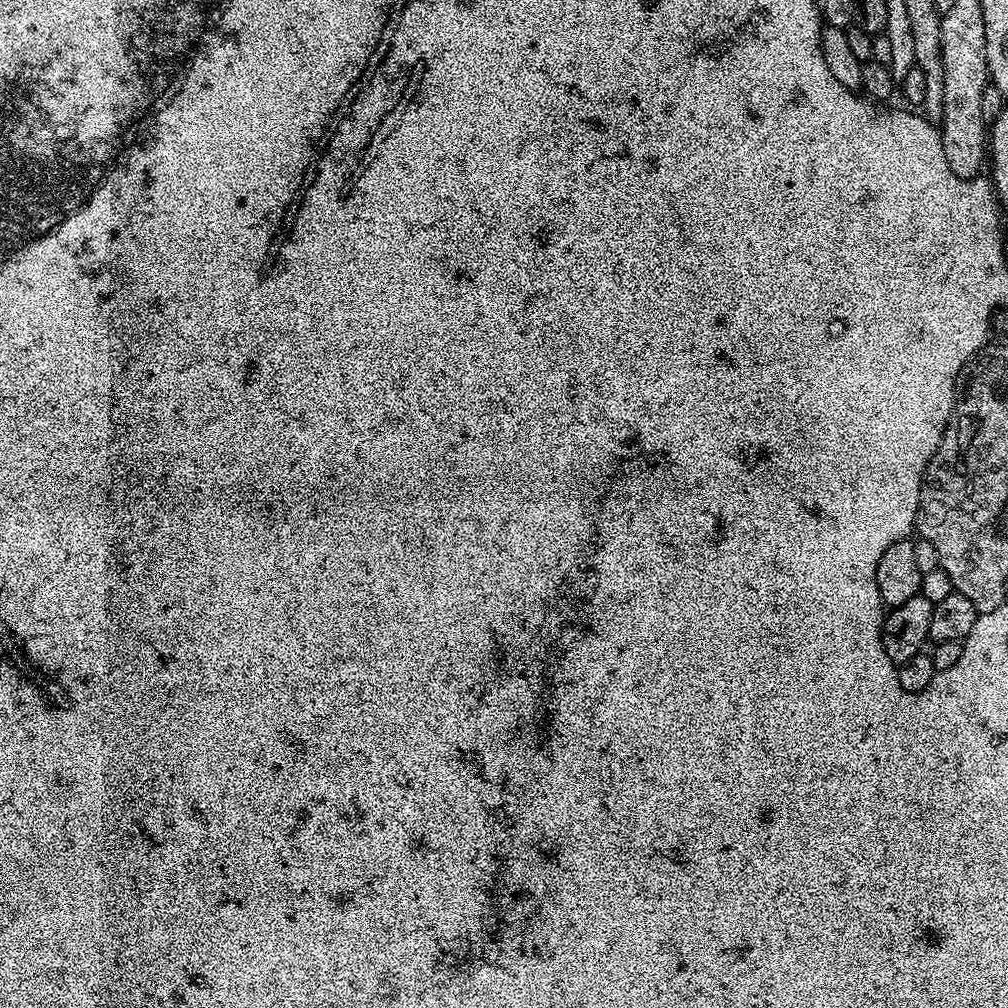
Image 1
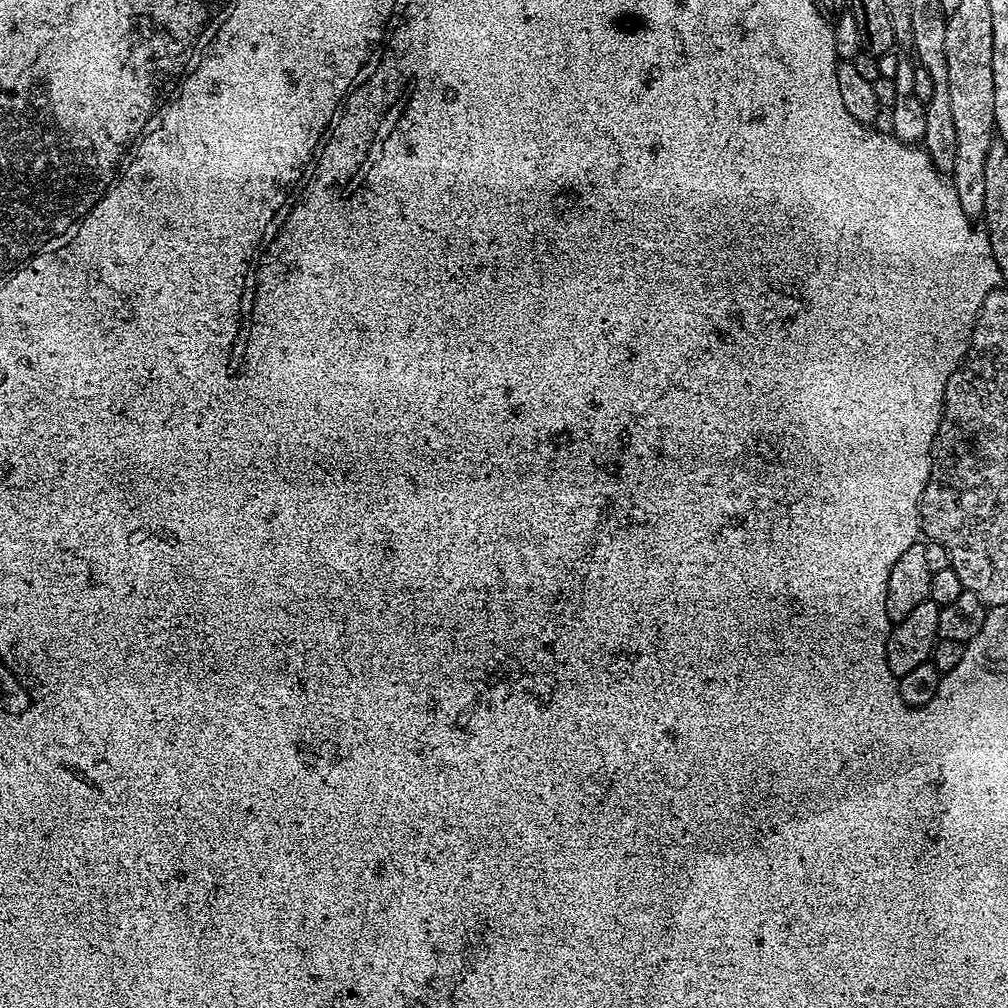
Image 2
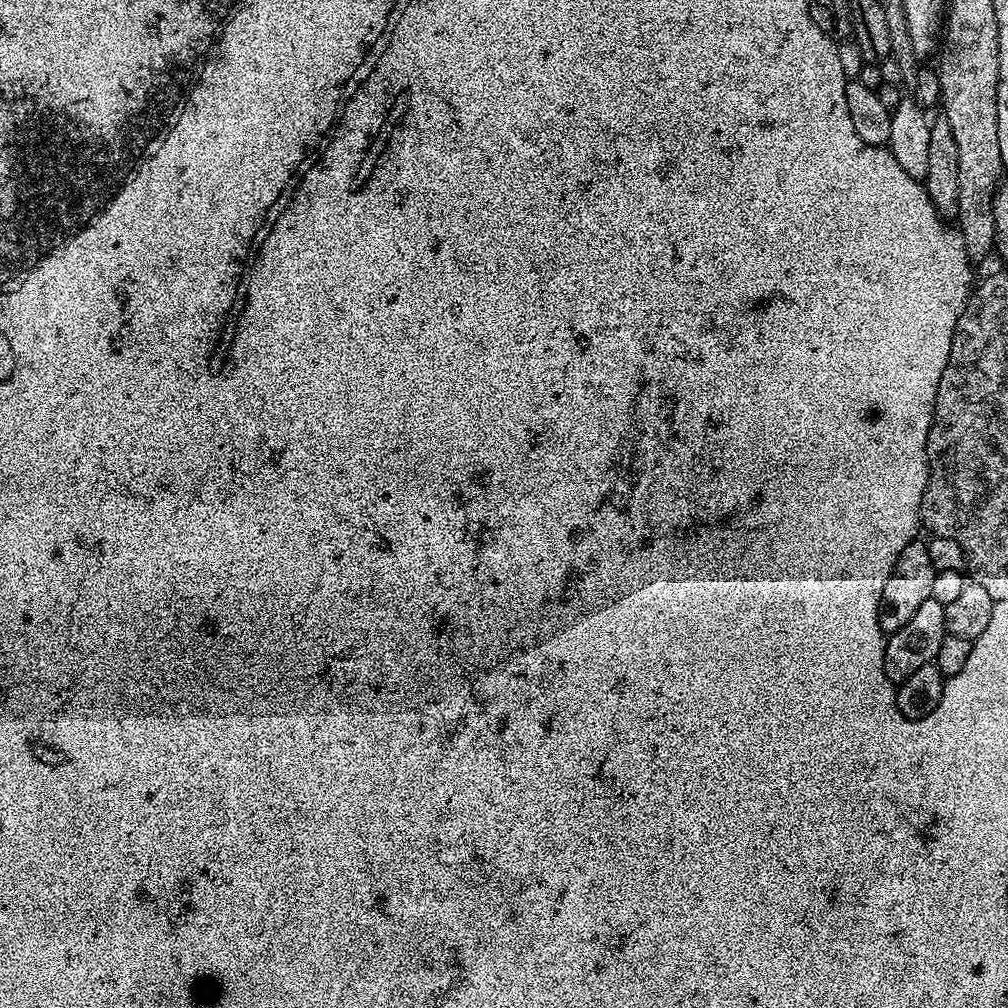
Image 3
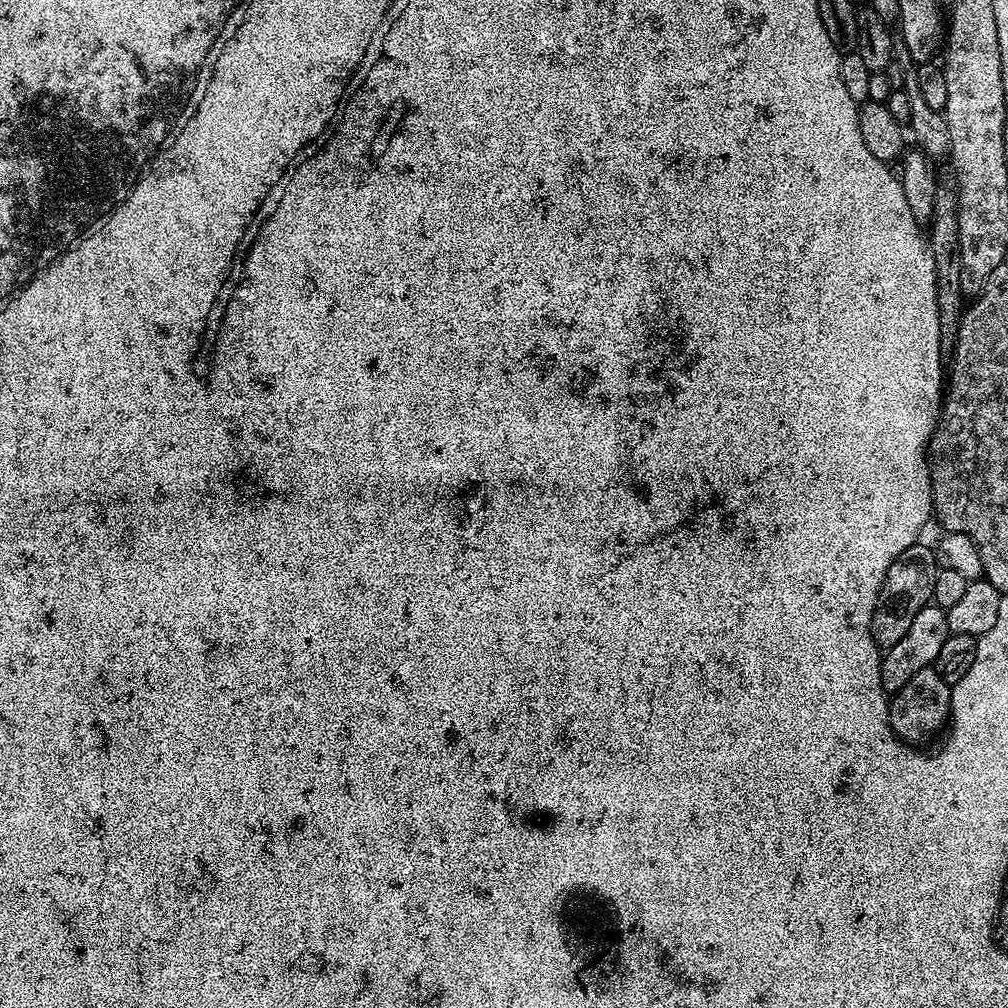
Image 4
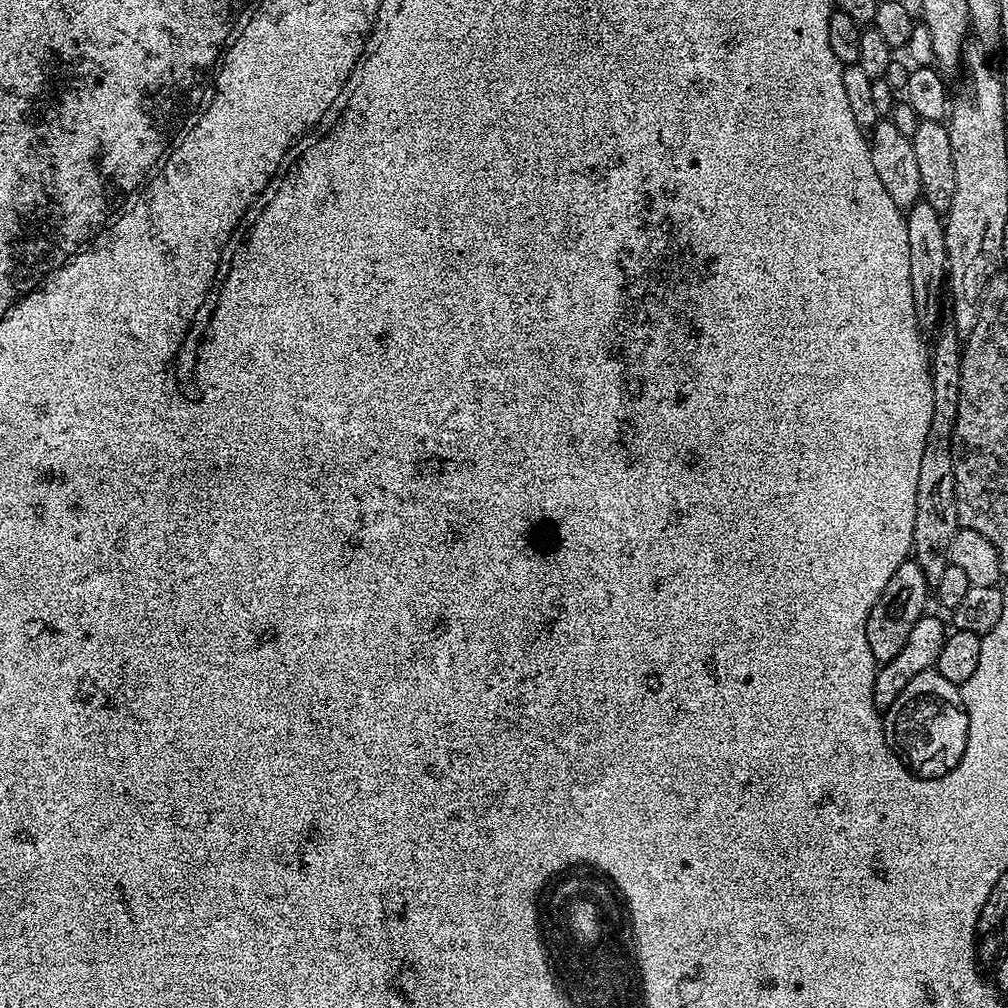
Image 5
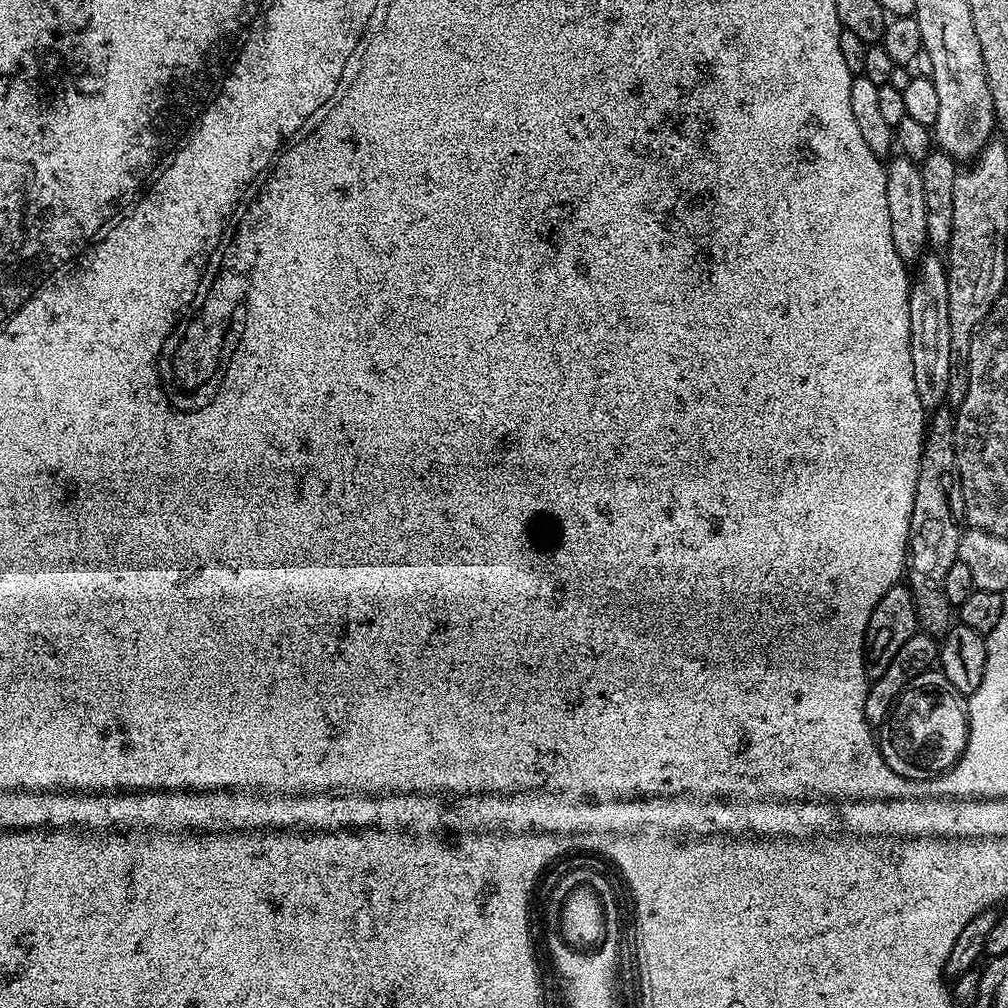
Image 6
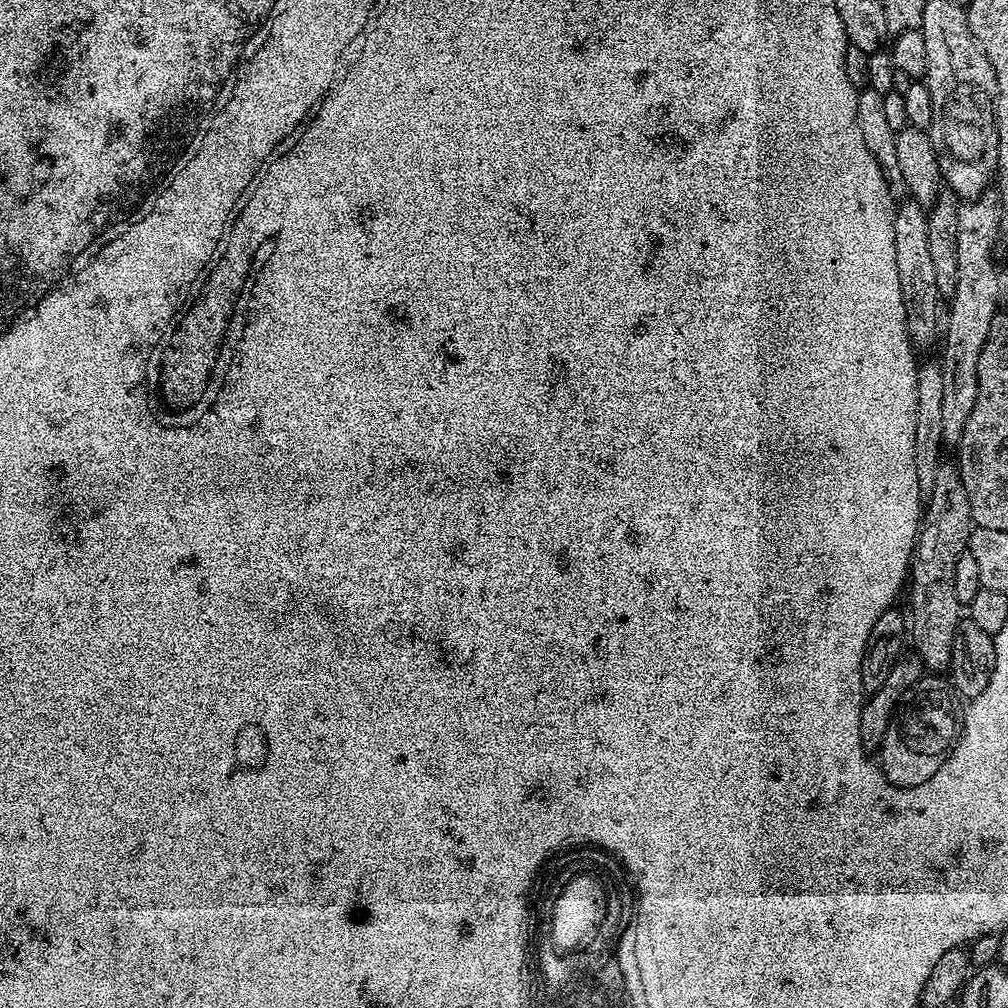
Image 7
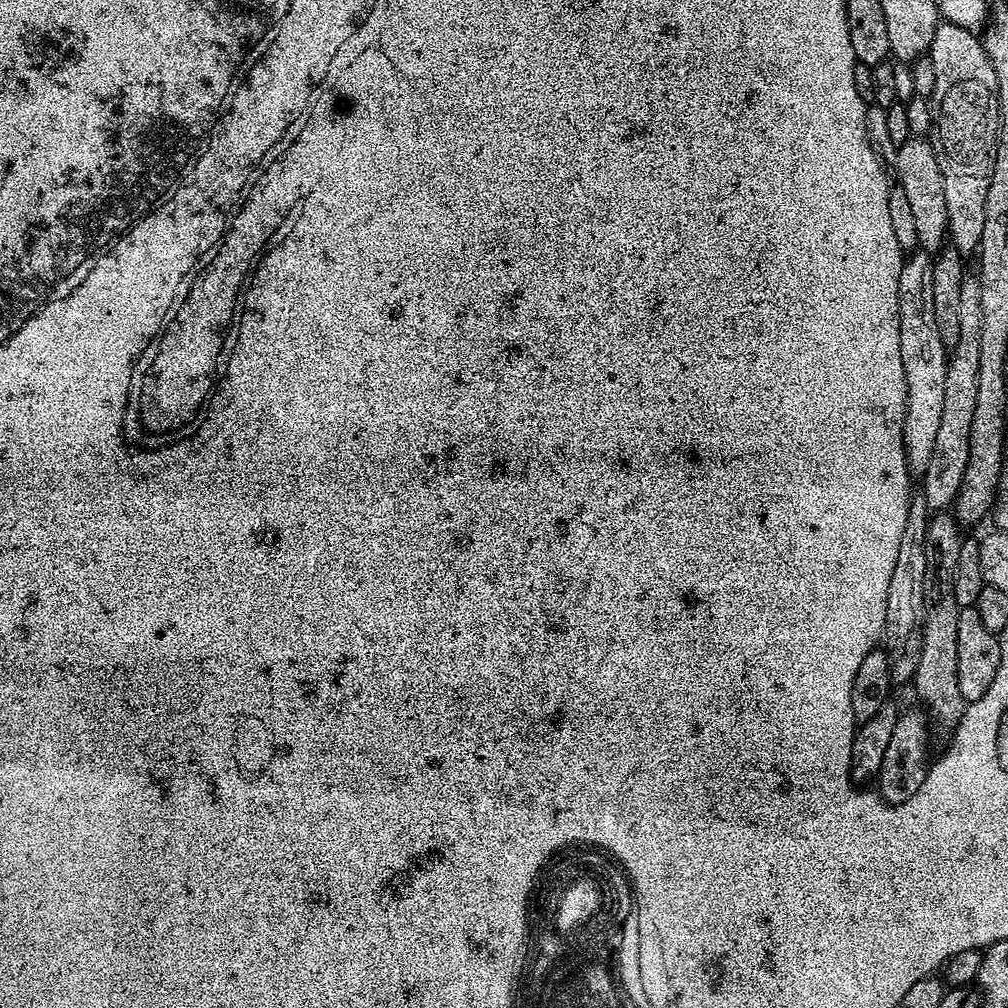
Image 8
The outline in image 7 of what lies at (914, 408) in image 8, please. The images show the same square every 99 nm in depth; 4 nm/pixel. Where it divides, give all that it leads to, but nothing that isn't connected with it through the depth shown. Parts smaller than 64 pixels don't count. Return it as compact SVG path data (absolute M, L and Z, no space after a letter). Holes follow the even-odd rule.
M908 198L896 209L894 218L894 262L898 265L898 286L902 286L902 302L906 306L908 338L913 345L928 344L937 339L936 307L942 303L937 283L934 282L933 261L930 259L927 238L928 212L925 207Z

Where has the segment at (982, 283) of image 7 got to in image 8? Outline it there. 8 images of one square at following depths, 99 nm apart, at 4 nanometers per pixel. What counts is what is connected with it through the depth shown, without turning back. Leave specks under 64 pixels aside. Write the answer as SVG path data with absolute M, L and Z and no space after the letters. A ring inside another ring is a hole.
M972 274L965 275L961 290L958 342L948 353L942 418L938 425L938 434L934 438L934 452L930 454L930 462L922 474L922 495L932 510L944 510L953 503L962 486L967 458L970 457L970 422L973 421L974 405L977 403L978 362L981 361L979 326L982 323L982 313L979 310L979 279Z

